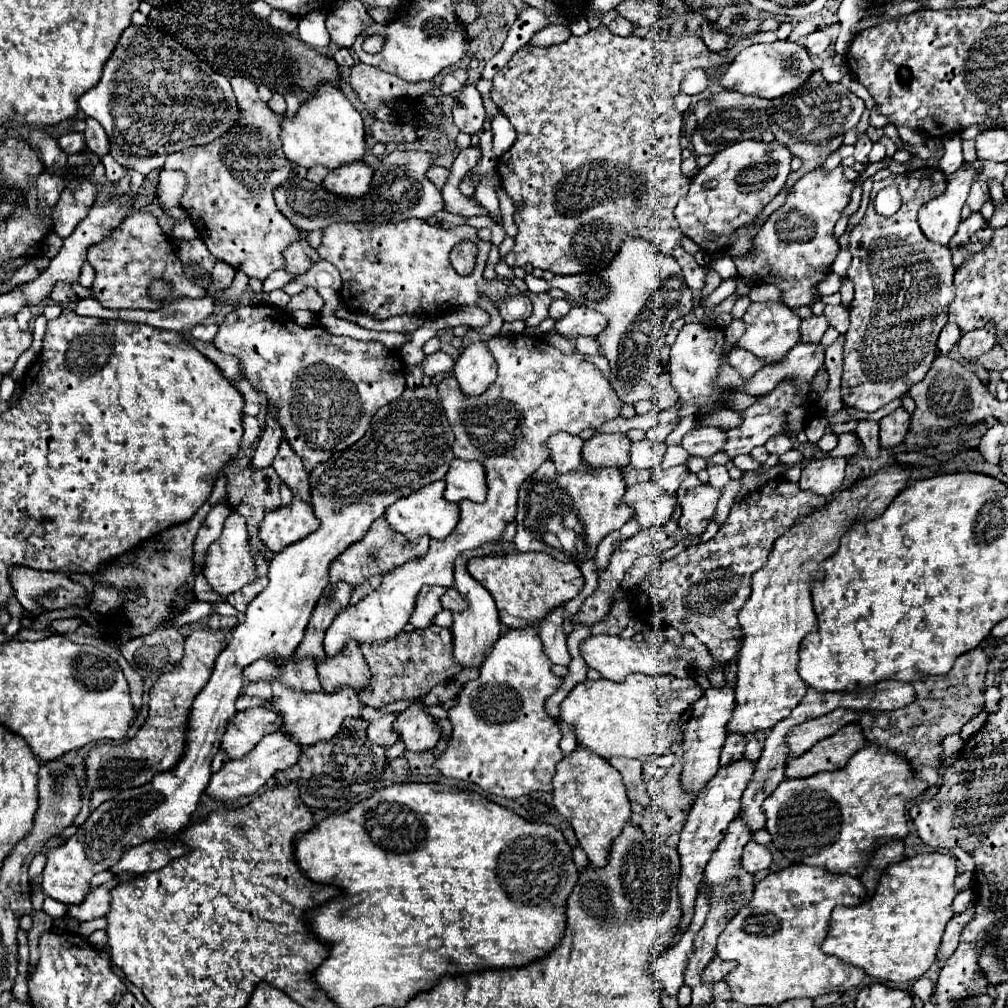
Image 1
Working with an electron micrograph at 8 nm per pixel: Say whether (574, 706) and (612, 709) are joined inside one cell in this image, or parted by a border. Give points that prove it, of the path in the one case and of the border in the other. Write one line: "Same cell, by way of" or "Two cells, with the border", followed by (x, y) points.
Same cell, by way of (594, 703)

